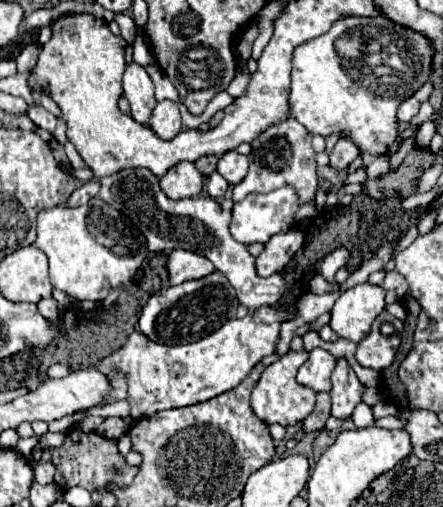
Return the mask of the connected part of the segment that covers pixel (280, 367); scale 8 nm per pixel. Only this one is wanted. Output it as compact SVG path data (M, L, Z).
M289 350L277 362L273 362L271 366L265 368L265 372L261 374L261 378L251 394L251 408L259 416L259 420L263 420L269 426L281 424L281 426L289 428L289 426L303 422L311 414L311 410L315 408L315 392L311 392L311 388L307 388L307 386L297 384L297 380L295 380L299 366L307 358L309 358L309 354L305 350L303 352Z

